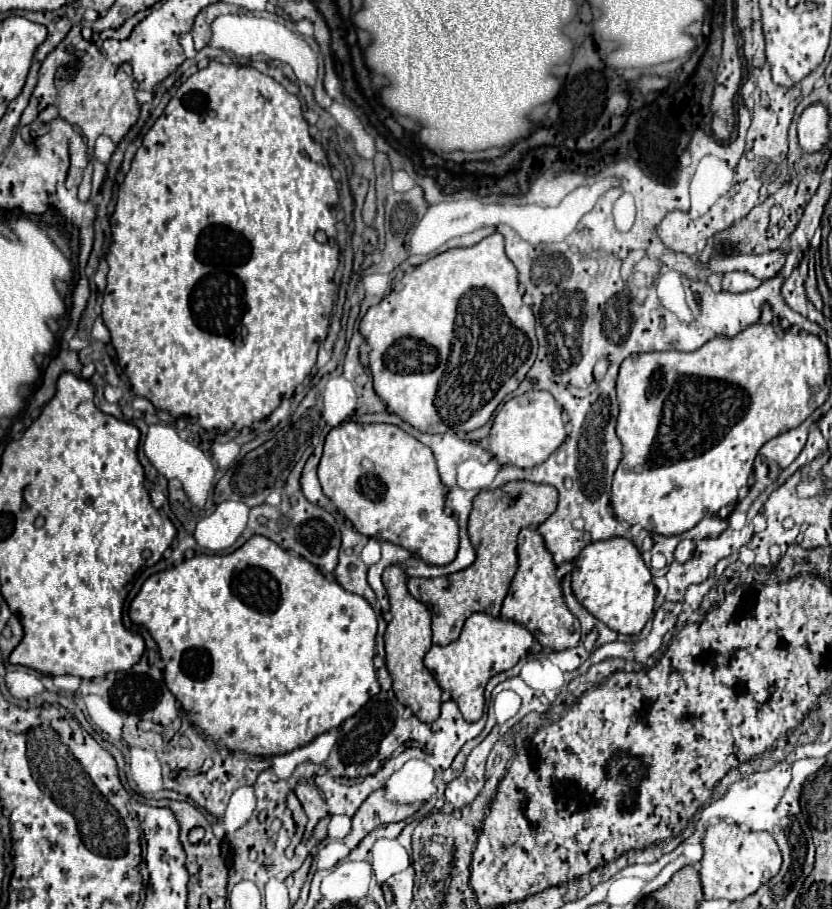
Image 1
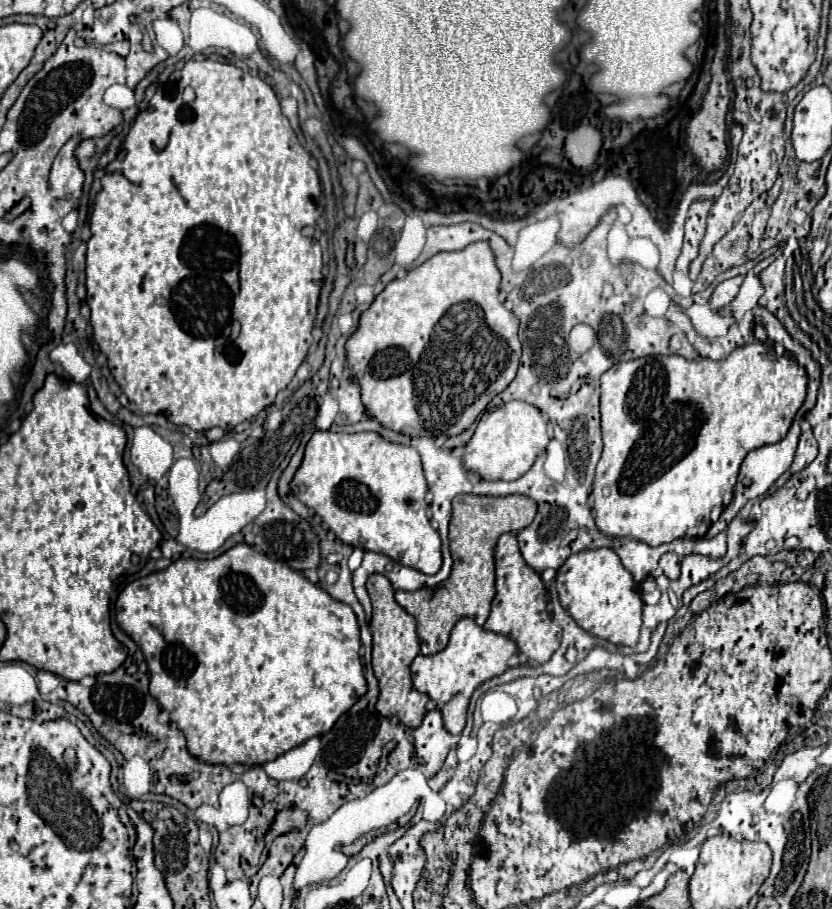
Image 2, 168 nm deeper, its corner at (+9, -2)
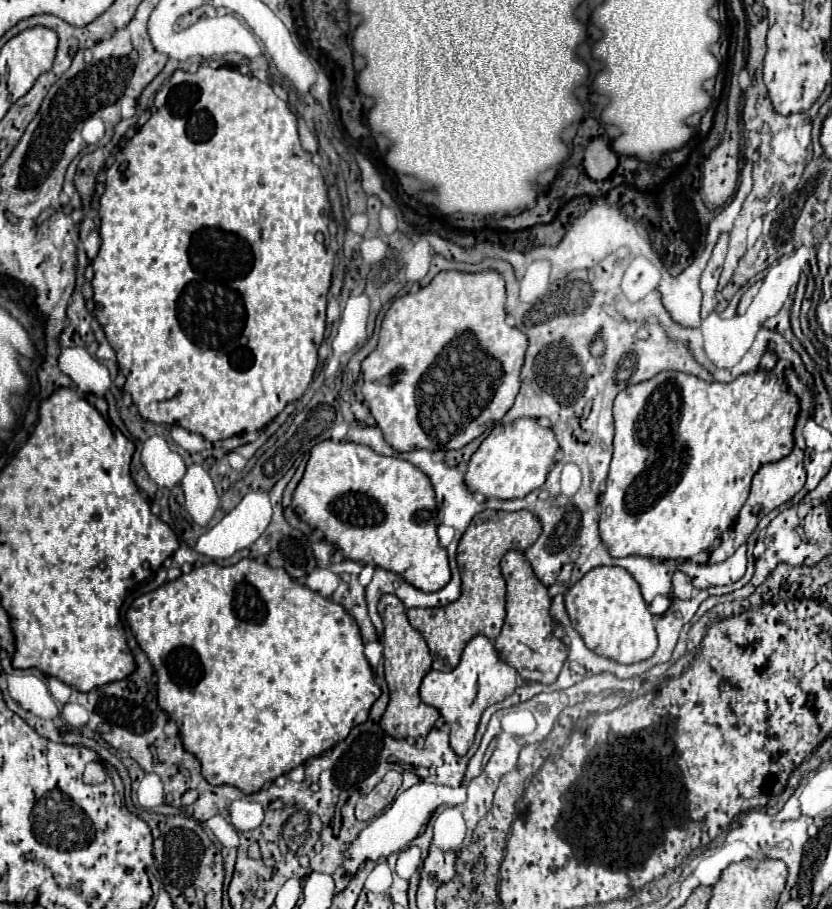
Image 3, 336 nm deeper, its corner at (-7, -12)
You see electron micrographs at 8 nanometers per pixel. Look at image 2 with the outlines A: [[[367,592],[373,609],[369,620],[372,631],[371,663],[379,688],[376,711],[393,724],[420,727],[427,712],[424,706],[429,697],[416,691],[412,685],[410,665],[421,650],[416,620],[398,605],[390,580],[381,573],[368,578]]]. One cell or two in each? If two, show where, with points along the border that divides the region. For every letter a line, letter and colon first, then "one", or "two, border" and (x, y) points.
A: one

